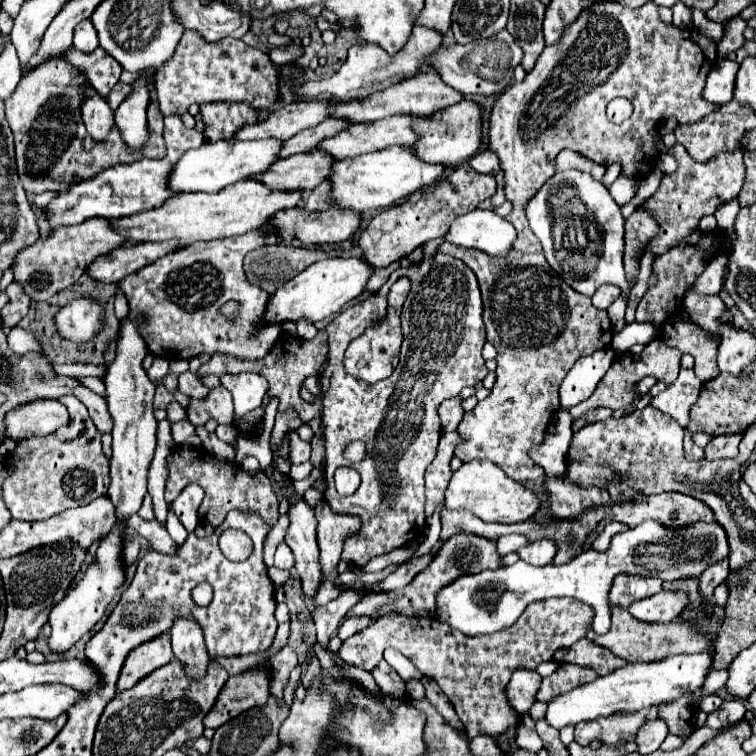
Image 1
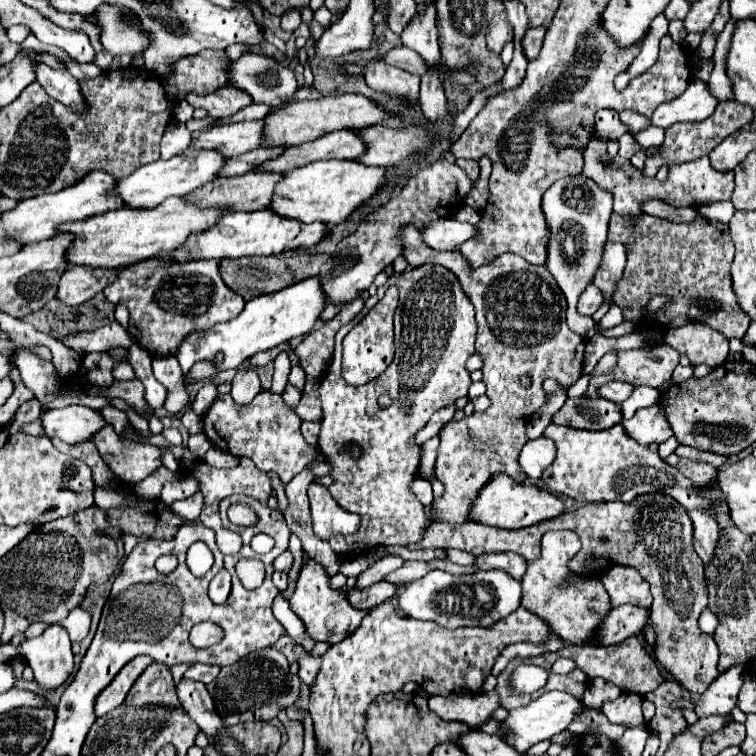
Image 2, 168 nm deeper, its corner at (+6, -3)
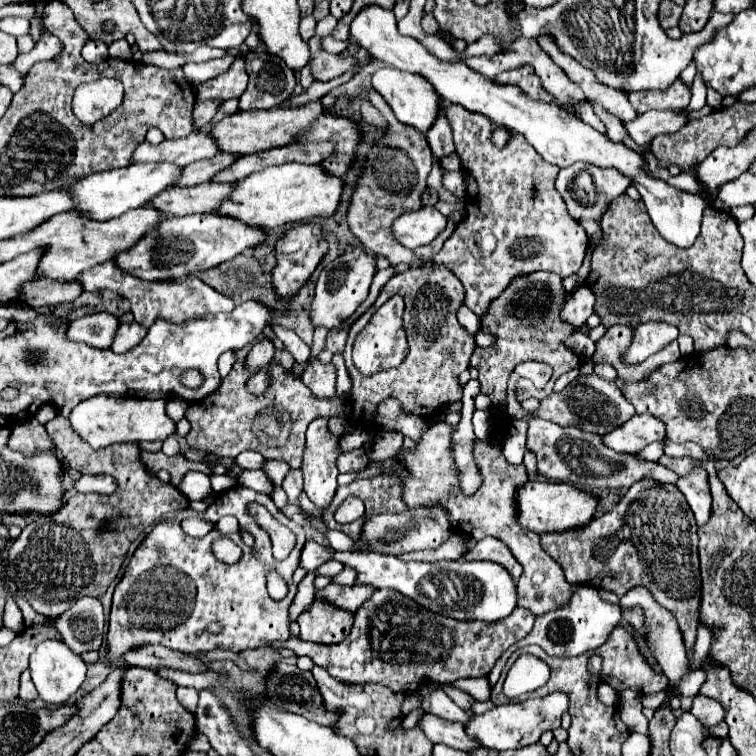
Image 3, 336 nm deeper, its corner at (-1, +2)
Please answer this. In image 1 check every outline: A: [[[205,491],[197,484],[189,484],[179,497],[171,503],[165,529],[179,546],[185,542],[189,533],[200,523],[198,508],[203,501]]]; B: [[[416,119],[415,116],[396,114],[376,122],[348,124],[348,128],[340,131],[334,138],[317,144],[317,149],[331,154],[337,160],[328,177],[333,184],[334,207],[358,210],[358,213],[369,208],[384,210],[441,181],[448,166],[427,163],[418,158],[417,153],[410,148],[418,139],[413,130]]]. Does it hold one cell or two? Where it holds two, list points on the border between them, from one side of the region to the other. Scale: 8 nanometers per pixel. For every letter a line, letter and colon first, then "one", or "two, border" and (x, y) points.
A: two, border (170, 508), (179, 521), (188, 533)
B: two, border (409, 147), (393, 144), (337, 160)

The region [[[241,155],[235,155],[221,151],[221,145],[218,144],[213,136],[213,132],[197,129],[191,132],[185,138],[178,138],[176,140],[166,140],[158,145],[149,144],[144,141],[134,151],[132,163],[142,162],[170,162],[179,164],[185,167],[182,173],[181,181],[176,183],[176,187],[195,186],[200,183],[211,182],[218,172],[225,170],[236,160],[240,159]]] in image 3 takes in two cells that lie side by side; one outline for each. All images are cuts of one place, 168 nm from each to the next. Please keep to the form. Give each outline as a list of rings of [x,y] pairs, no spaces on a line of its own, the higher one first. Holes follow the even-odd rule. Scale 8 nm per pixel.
[[[197,129],[185,138],[166,140],[158,145],[144,141],[134,151],[132,163],[170,162],[181,167],[194,162],[208,160],[221,152],[221,145],[213,132]]]
[[[221,151],[217,156],[208,160],[188,164],[182,173],[181,181],[176,183],[176,187],[195,186],[200,183],[211,182],[218,172],[234,164],[240,157],[241,155]]]

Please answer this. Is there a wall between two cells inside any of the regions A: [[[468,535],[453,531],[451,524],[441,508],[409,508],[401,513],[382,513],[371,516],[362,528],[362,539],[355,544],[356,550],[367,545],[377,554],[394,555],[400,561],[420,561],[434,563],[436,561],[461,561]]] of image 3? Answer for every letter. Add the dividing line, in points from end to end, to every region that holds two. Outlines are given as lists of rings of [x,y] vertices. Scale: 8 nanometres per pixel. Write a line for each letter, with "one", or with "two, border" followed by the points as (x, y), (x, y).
A: two, border (453, 531), (439, 547), (405, 551), (397, 556)

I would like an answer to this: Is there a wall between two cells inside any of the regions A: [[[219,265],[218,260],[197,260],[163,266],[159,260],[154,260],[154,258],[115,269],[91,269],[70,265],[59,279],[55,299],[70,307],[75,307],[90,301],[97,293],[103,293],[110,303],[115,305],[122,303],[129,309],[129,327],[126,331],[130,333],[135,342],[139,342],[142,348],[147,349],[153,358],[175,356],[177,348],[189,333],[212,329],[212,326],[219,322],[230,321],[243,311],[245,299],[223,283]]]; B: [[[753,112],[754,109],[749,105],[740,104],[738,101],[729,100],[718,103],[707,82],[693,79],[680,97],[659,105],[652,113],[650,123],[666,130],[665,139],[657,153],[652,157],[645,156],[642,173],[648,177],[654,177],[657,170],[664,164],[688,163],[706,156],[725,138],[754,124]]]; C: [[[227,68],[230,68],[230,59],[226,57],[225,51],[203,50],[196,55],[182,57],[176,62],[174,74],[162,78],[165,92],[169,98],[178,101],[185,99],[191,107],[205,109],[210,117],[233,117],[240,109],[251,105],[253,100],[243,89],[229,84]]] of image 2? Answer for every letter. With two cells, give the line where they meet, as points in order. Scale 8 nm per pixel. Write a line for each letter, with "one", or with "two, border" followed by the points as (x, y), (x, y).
A: two, border (118, 268), (115, 272), (115, 278), (102, 292)
B: two, border (718, 103), (703, 120), (679, 122), (672, 124), (666, 130)
C: two, border (228, 84), (218, 86), (212, 92), (202, 95), (188, 93), (184, 98)

